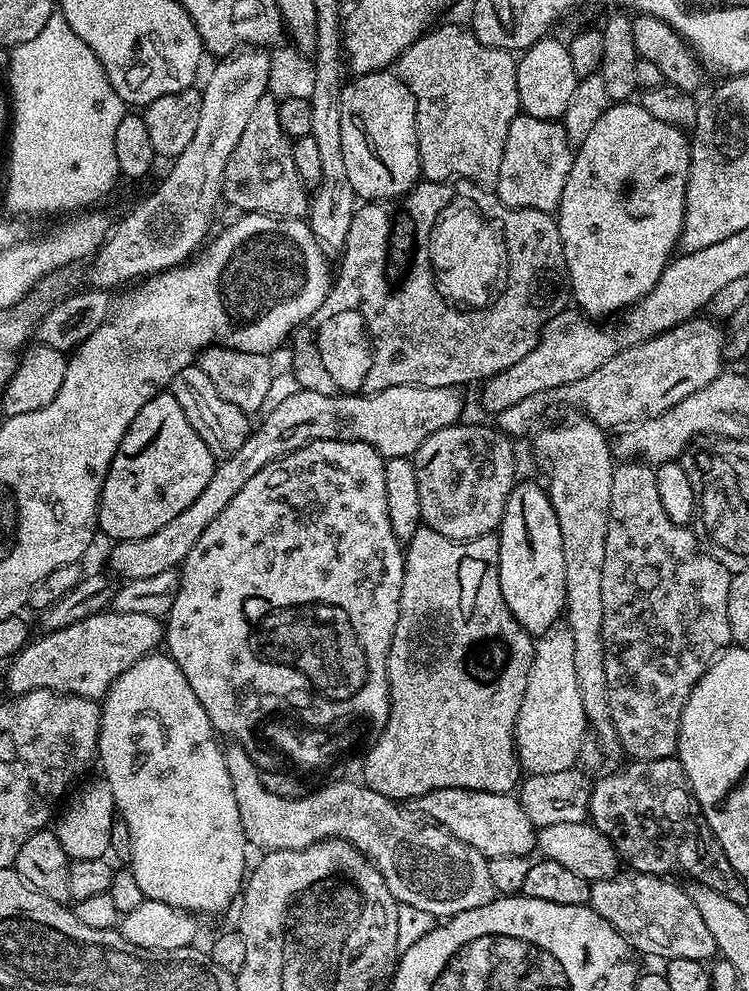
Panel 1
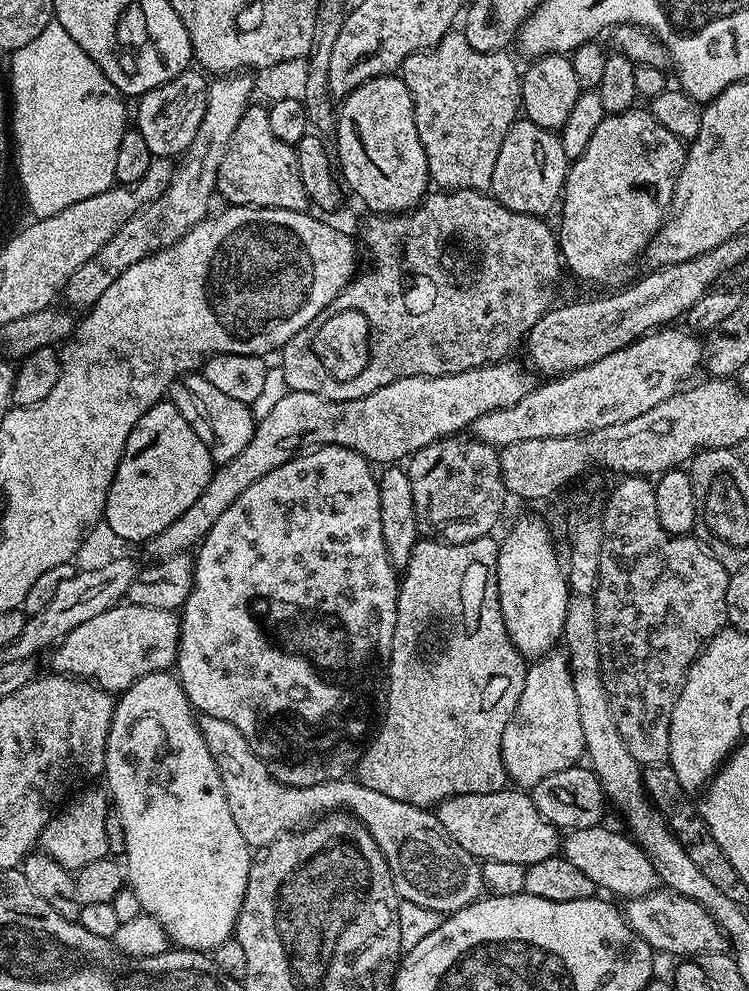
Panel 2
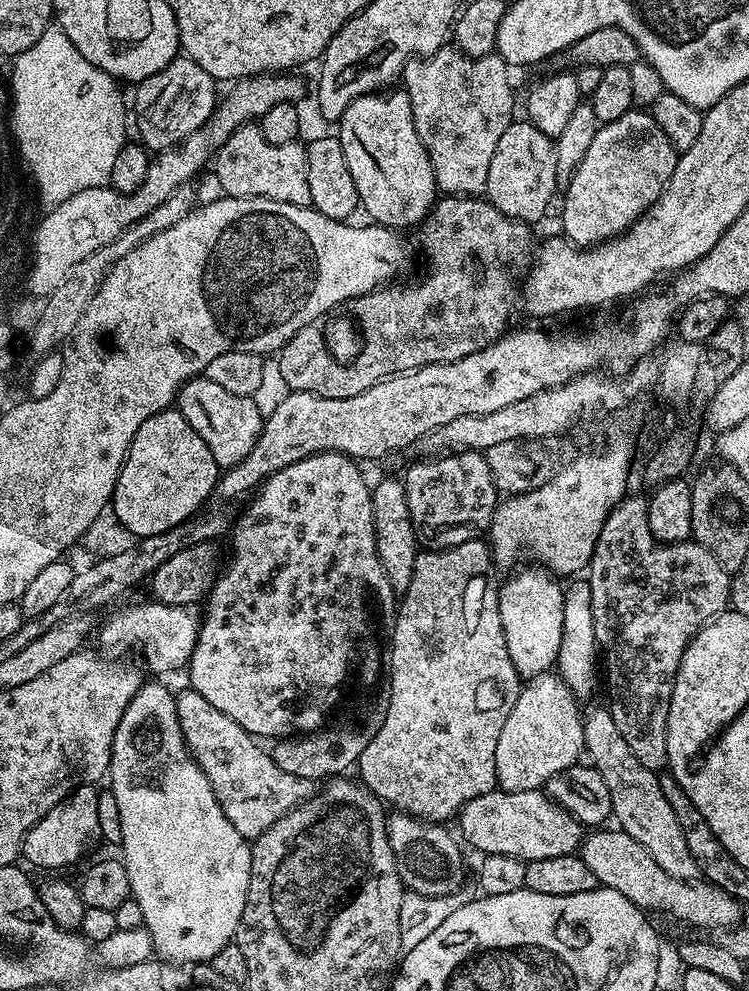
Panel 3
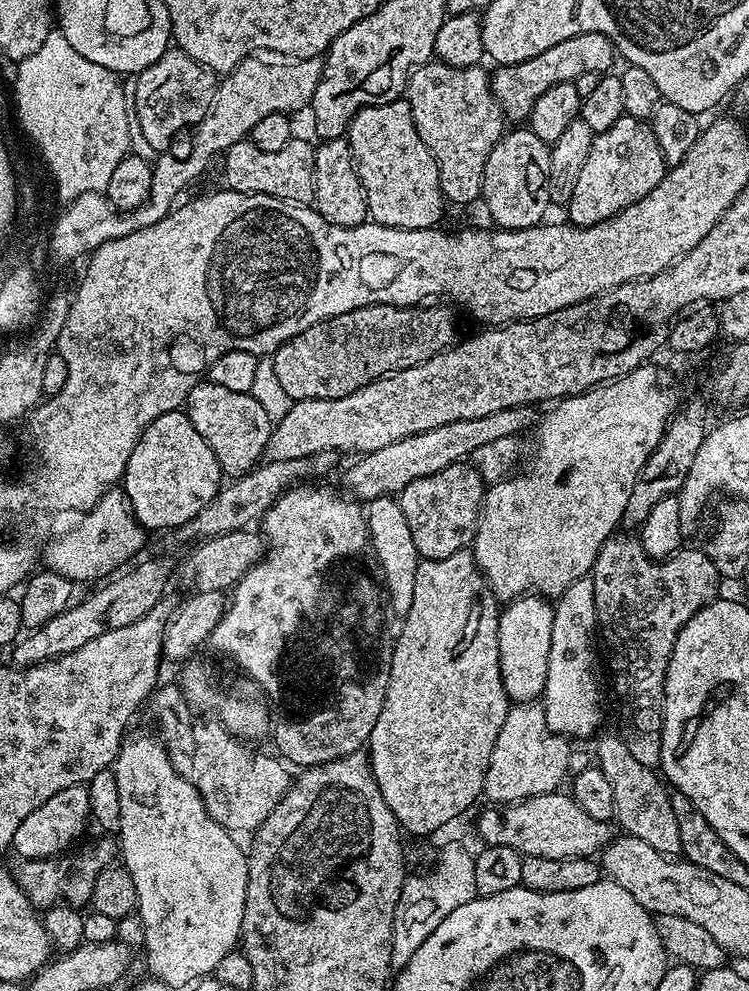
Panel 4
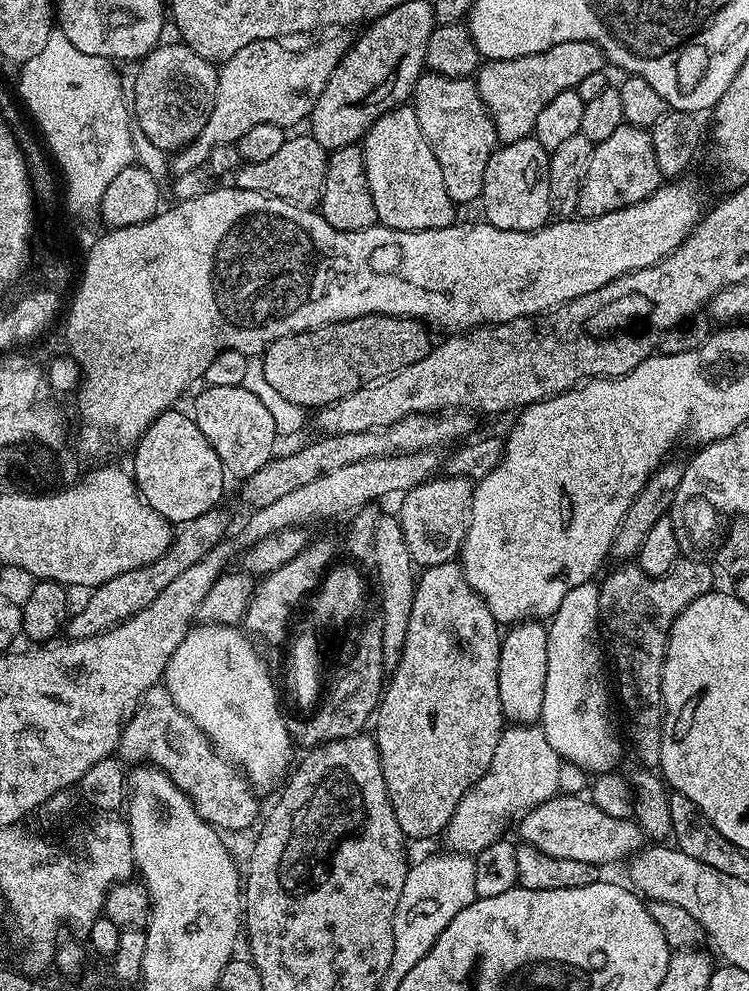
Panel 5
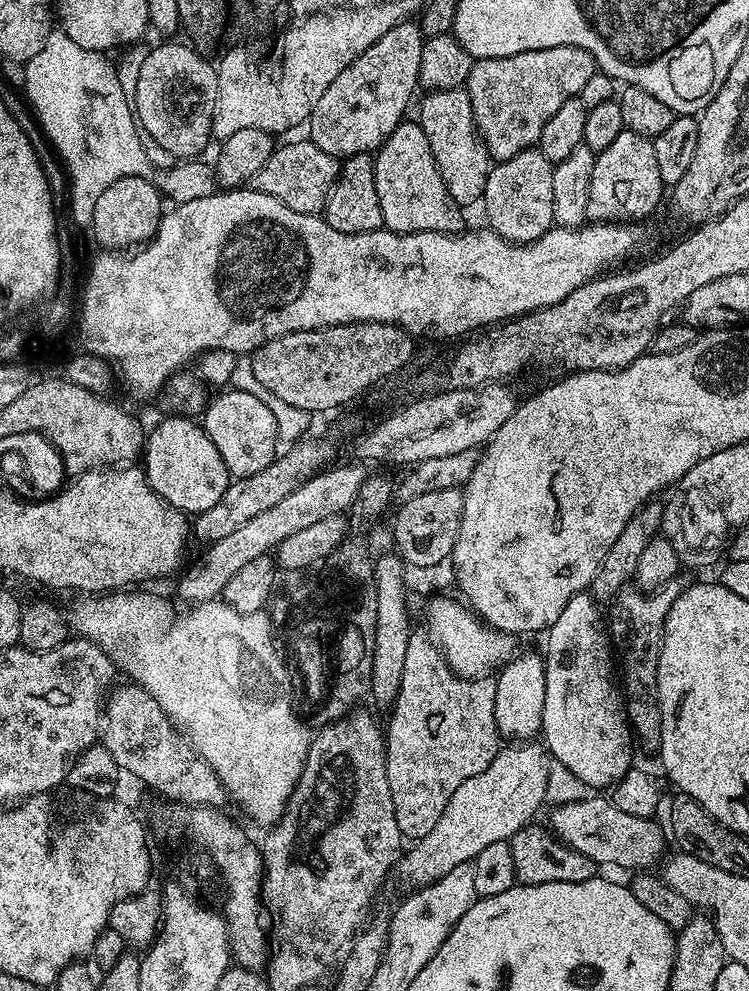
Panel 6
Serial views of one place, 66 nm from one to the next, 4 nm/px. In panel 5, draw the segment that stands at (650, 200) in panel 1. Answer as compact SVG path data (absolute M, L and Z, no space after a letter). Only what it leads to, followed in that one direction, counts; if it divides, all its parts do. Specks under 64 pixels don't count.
M623 124L606 142L592 149L590 166L584 175L578 198L578 212L581 217L601 216L614 210L622 210L634 202L648 199L662 183L658 162L654 162L654 146L651 135L643 128Z

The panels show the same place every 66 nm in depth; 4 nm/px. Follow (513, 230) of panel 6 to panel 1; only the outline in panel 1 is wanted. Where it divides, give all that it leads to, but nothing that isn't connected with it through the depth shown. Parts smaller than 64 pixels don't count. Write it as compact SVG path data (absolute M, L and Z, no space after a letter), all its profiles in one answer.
M523 114L516 116L506 134L506 150L502 150L502 170L498 170L494 189L496 197L511 208L555 213L560 207L573 155L574 148L568 143L563 123Z

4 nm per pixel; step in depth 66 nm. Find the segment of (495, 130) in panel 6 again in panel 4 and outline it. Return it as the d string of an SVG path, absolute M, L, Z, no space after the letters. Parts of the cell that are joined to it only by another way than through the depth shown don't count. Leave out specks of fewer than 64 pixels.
M587 32L574 38L566 38L566 42L558 42L558 46L550 46L542 54L517 64L501 64L491 73L492 93L500 104L505 117L512 122L527 121L530 110L534 110L534 102L550 90L555 84L571 84L582 74L599 72L608 74L618 61L618 51L610 38L602 34Z

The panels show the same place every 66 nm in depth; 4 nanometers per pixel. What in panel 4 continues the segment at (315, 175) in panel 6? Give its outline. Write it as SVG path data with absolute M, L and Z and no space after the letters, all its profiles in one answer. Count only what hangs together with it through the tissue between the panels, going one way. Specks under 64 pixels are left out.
M245 138L223 153L225 185L233 192L253 192L304 206L314 194L315 157L313 145L300 138L273 152L259 151L251 139Z

